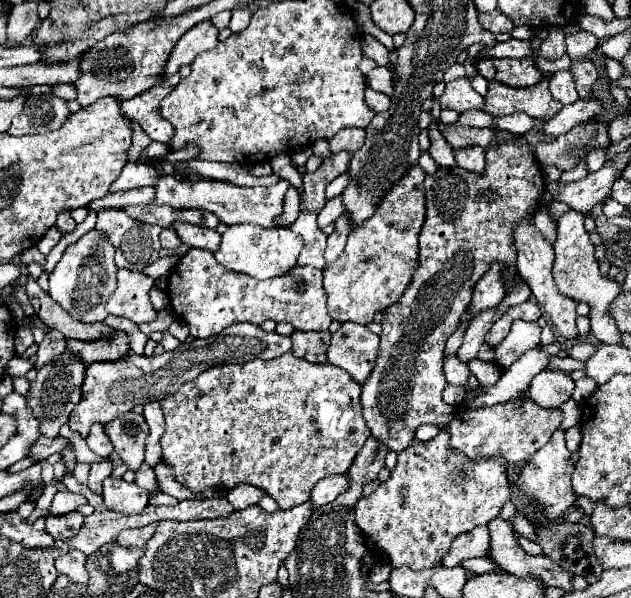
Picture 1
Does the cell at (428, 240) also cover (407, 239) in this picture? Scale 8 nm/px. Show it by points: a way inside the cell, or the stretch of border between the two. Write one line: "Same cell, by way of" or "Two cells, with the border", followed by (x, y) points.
Two cells, with the border (383, 312), (401, 300), (405, 289), (413, 280), (413, 275), (419, 266), (419, 235), (421, 234), (426, 217), (426, 199), (423, 185), (426, 176)

